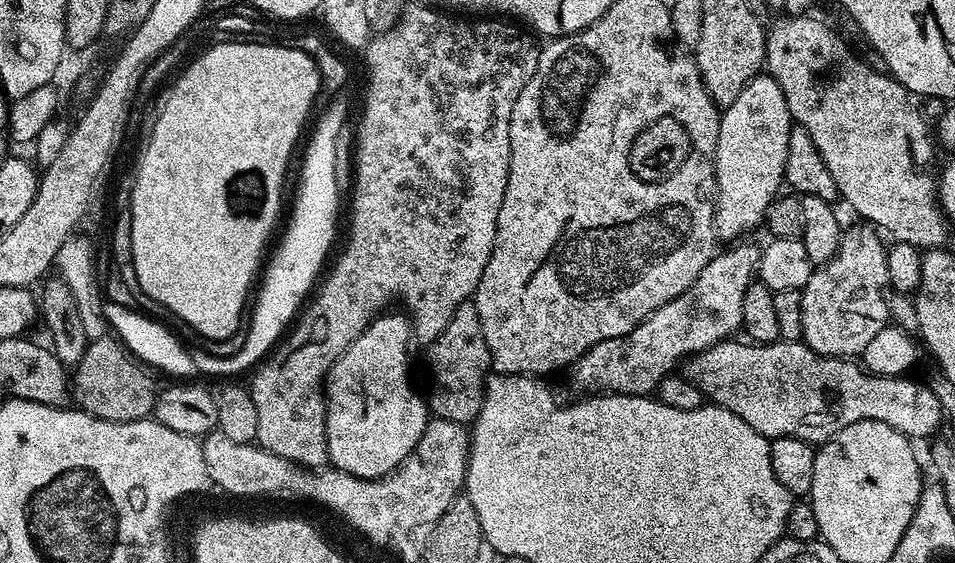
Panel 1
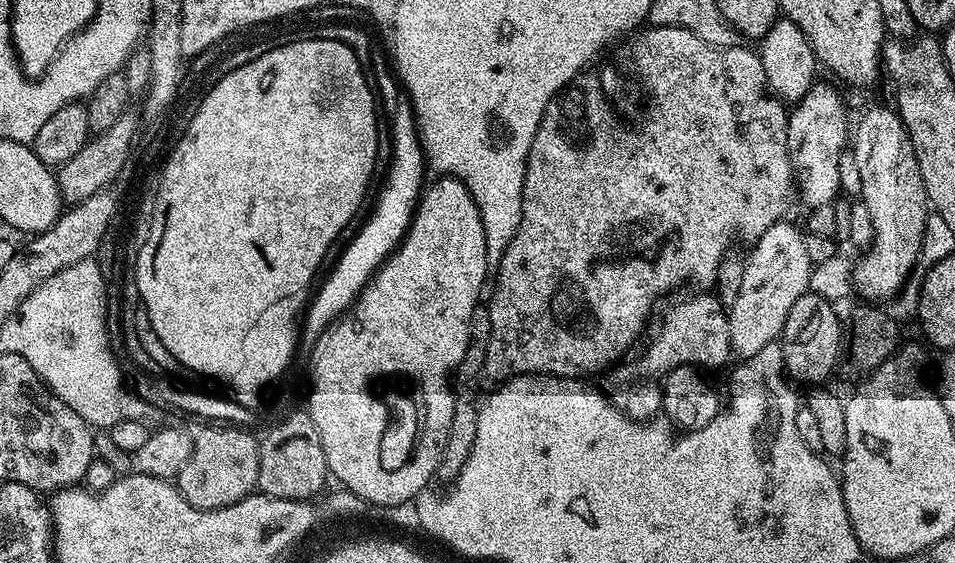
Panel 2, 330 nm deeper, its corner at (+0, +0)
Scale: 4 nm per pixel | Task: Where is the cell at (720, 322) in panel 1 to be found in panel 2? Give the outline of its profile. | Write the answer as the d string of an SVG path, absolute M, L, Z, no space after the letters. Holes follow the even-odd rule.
M813 83L812 89L801 98L788 114L788 156L792 160L794 180L798 185L798 200L811 210L831 204L840 192L840 159L846 156L846 145L850 140L850 124L848 128L848 112L844 109L844 100L837 85Z

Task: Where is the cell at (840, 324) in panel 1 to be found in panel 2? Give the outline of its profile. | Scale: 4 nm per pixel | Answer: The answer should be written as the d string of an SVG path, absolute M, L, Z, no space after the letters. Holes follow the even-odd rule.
M891 107L872 108L861 118L860 125L857 128L855 125L854 128L850 152L851 155L852 152L856 155L856 176L860 179L859 199L866 206L866 210L870 210L870 222L874 226L872 244L861 255L864 257L855 261L852 269L852 287L855 295L860 295L865 301L884 302L895 297L896 293L909 283L911 276L908 275L920 260L920 247L924 245L924 227L930 214L928 195L922 182L920 163L916 160L916 147L910 142L899 114Z

